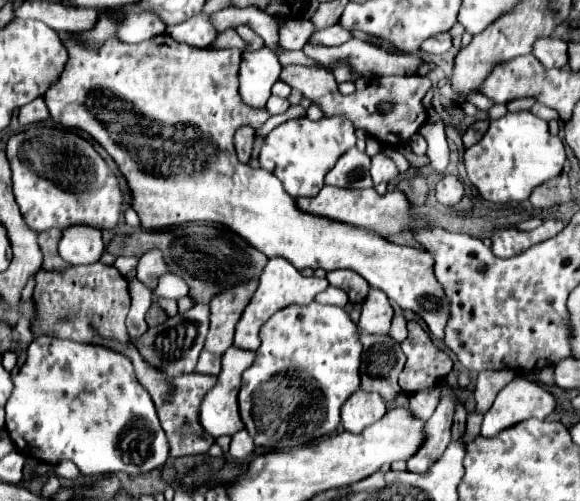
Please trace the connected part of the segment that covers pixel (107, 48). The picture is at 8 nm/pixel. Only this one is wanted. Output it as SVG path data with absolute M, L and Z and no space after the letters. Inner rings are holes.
M161 36L161 42L159 38L155 40L145 40L141 44L125 44L117 38L111 38L107 40L99 50L87 50L87 48L81 48L79 44L75 44L73 40L65 40L63 42L67 52L69 52L69 62L65 64L61 76L57 82L53 82L49 86L49 90L45 92L45 104L51 112L51 118L53 120L59 120L63 126L67 128L81 128L85 132L89 132L109 154L111 158L119 164L119 170L123 172L123 176L127 178L129 182L129 188L131 188L131 194L133 194L133 208L137 210L137 214L141 216L141 226L147 228L147 230L161 230L161 228L167 228L167 226L183 226L183 224L191 224L191 222L221 222L221 224L227 224L229 230L233 230L235 234L239 234L241 238L245 238L249 244L253 244L257 250L263 250L269 258L285 258L289 260L297 270L303 270L303 268L323 268L323 270L337 270L337 268L349 268L349 270L355 270L357 274L361 274L373 288L379 288L383 292L387 292L387 296L397 302L403 310L411 310L415 314L419 314L433 336L437 338L443 338L443 326L447 322L447 314L449 314L449 302L447 302L447 296L443 292L443 288L439 286L439 282L435 280L435 274L433 274L433 258L427 250L423 248L411 248L411 246L401 246L401 244L395 244L395 242L389 242L385 236L373 232L373 230L365 230L365 228L357 228L357 226L347 226L343 222L335 222L331 218L325 218L325 216L317 216L317 214L309 214L309 212L303 212L295 198L291 198L283 184L275 178L275 174L267 172L267 170L253 170L251 166L247 164L241 164L237 160L237 154L235 154L235 148L233 148L233 134L239 126L249 126L251 128L259 128L267 118L269 114L267 112L257 112L257 110L251 110L247 104L243 104L237 88L239 88L239 66L241 66L241 50L237 48L229 48L229 50L213 50L213 48L197 48L197 46L187 46L187 44L181 44L181 42L175 42L171 36ZM177 176L183 176L183 182L169 182L169 178L177 178Z

